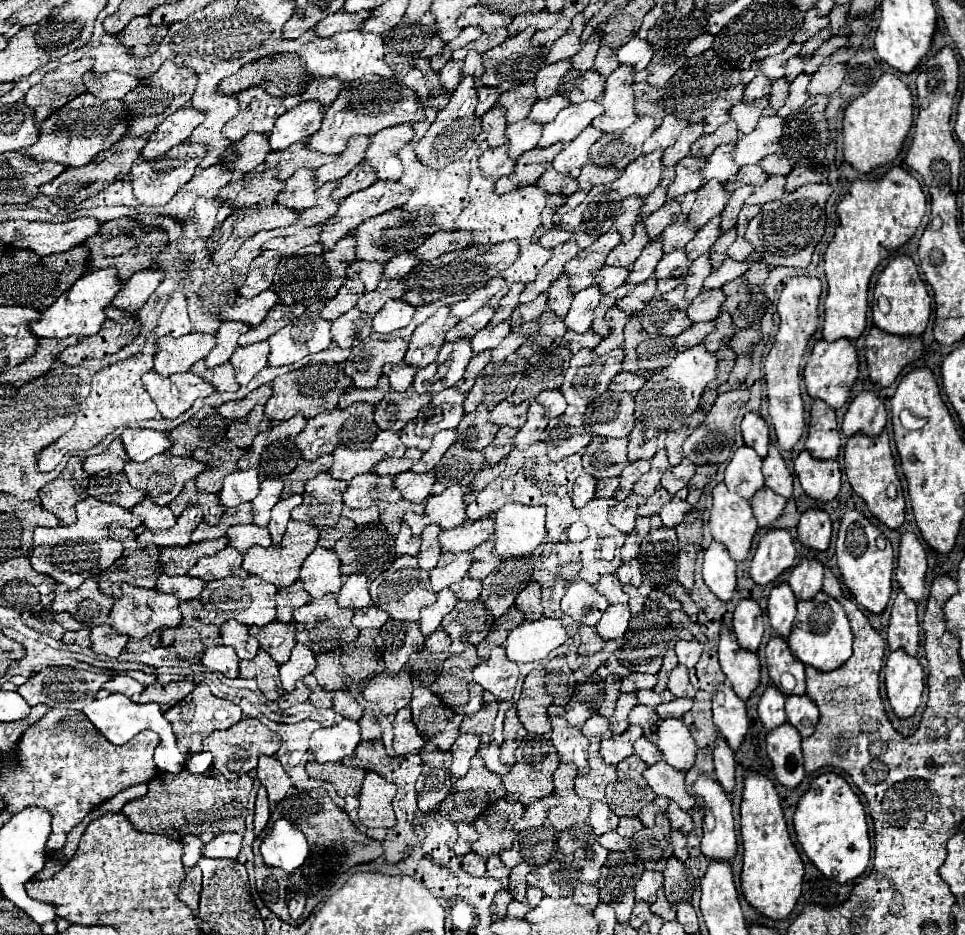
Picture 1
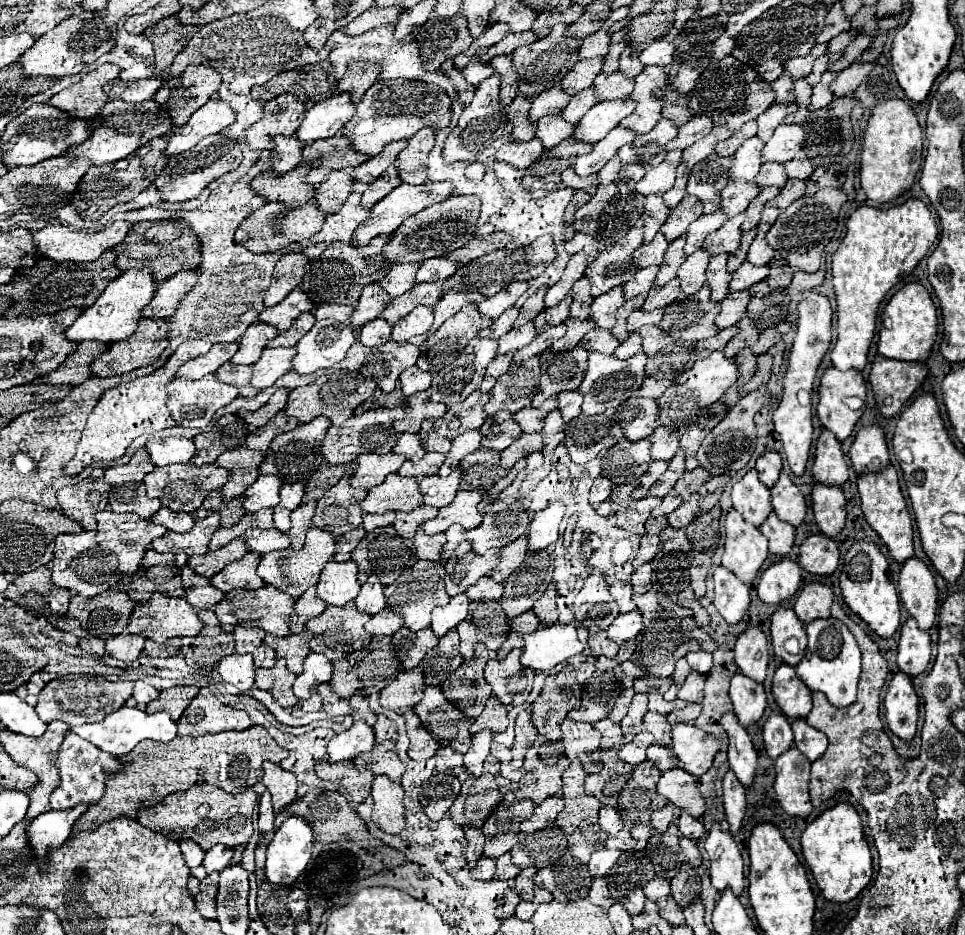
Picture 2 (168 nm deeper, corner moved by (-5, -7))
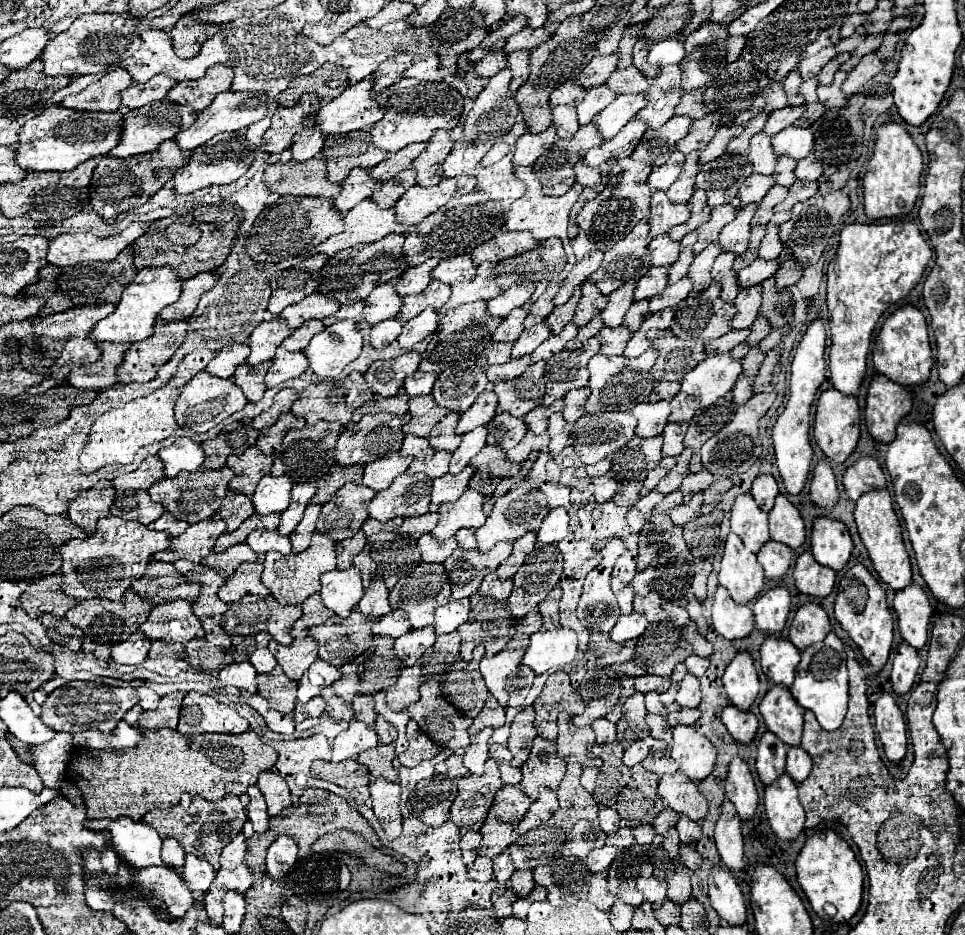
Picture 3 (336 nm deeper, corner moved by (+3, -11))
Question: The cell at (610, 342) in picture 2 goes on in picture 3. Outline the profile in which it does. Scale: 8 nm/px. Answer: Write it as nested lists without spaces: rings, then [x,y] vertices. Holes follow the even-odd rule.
[[[619,326],[619,328],[601,328],[597,338],[601,340],[601,350],[599,350],[601,354],[619,356],[619,354],[623,354],[623,348],[625,348],[627,340],[631,338],[631,332],[623,326]]]

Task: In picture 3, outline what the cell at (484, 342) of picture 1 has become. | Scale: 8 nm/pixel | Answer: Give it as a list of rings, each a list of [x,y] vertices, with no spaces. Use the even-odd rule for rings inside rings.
[[[537,324],[533,328],[525,328],[523,334],[511,344],[511,358],[521,358],[525,354],[531,354],[545,338],[549,338],[549,328],[545,324]]]

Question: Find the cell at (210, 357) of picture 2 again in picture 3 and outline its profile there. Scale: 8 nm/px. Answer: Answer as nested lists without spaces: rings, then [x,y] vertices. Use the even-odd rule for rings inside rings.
[[[229,344],[215,354],[215,358],[207,364],[205,372],[207,374],[211,372],[213,376],[219,376],[219,378],[231,378],[235,366],[243,364],[247,356],[249,356],[247,344]]]

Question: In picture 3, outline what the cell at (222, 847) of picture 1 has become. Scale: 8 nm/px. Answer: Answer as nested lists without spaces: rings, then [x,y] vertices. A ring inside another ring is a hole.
[[[187,854],[185,868],[181,868],[181,876],[185,878],[185,882],[193,892],[207,892],[209,884],[215,878],[215,868],[207,860]]]

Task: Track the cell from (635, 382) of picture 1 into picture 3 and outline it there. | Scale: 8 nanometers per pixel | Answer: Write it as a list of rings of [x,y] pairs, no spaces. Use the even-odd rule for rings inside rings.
[[[662,381],[658,382],[654,390],[649,396],[649,402],[655,403],[660,400],[669,400],[680,390],[680,384],[676,381]]]

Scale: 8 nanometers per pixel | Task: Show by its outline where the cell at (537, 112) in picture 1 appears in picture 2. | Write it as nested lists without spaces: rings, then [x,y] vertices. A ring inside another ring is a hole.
[[[587,88],[587,90],[583,90],[583,92],[579,92],[579,94],[575,94],[575,96],[571,98],[571,102],[569,102],[567,108],[561,112],[561,116],[563,116],[567,122],[577,124],[577,122],[585,116],[585,112],[587,112],[589,108],[593,108],[595,104],[599,104],[599,98],[595,96],[595,90],[593,90],[593,88]]]

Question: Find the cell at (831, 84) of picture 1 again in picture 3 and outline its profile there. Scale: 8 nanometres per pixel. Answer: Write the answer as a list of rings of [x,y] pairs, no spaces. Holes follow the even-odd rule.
[[[867,54],[859,60],[859,64],[847,74],[847,80],[843,82],[843,92],[847,96],[855,94],[855,92],[861,92],[863,90],[863,84],[867,80],[871,80],[875,74],[879,74],[883,68],[883,60],[879,60],[875,54]]]

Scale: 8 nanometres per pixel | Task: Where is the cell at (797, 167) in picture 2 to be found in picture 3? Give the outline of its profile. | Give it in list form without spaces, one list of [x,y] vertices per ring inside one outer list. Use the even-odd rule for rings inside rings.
[[[803,158],[795,166],[797,180],[817,180],[821,174],[823,174],[823,166],[821,166],[821,162],[817,162],[813,158]]]

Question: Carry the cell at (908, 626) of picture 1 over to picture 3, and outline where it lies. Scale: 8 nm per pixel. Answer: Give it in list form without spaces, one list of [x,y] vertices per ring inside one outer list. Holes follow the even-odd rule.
[[[901,642],[897,646],[895,658],[893,658],[893,670],[891,670],[891,684],[897,694],[905,694],[917,676],[919,670],[919,654],[913,646],[907,646],[907,642]]]

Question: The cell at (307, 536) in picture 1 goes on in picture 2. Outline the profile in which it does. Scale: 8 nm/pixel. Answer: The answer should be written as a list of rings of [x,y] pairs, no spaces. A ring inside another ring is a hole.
[[[311,528],[307,532],[307,540],[303,550],[285,550],[285,552],[269,552],[261,558],[261,564],[257,568],[257,574],[271,586],[275,586],[281,592],[291,594],[293,598],[299,598],[309,586],[315,586],[319,582],[319,574],[327,562],[331,562],[335,556],[335,538],[331,532]]]

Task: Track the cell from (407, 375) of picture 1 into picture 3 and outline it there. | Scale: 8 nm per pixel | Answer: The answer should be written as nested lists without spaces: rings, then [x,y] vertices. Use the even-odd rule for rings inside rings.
[[[415,372],[415,374],[411,374],[411,376],[405,378],[403,388],[405,388],[405,392],[407,392],[409,398],[413,398],[413,396],[423,396],[423,394],[431,394],[431,388],[433,388],[435,378],[437,378],[437,374]]]

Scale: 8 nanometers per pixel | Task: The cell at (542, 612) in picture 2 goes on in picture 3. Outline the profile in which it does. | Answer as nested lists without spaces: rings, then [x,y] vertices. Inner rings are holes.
[[[555,586],[555,588],[547,594],[547,598],[537,606],[539,612],[541,612],[541,616],[543,616],[543,628],[553,628],[553,626],[555,626],[555,620],[557,620],[557,616],[559,616],[559,606],[557,606],[559,598],[561,598],[561,588]]]

